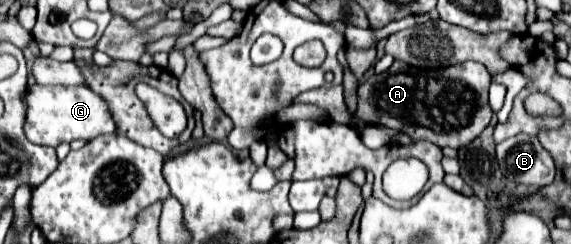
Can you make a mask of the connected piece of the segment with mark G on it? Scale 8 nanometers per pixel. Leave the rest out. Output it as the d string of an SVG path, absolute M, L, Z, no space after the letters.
M35 84L25 94L27 100L27 122L25 122L25 134L33 144L45 144L51 148L57 148L63 142L71 140L93 140L99 134L115 134L117 124L113 120L113 114L107 106L107 102L95 94L89 86L39 86Z

